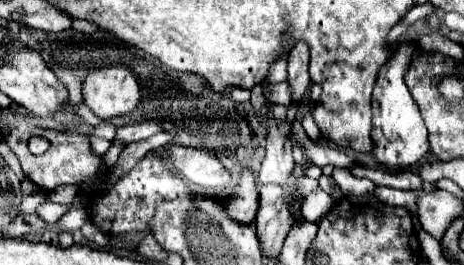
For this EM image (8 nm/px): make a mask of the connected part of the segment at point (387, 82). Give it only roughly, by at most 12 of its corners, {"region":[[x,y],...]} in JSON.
{"region":[[400,45],[372,93],[376,159],[390,171],[420,165],[426,127]]}

